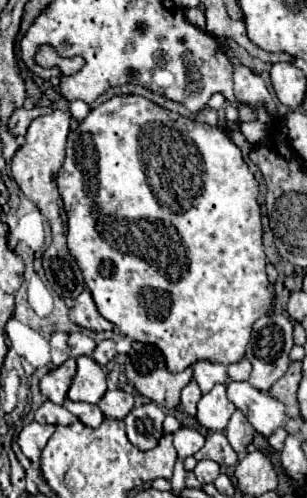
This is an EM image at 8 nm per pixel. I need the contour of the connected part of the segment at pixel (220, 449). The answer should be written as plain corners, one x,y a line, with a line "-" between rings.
212,432
206,438
206,444
202,450
196,452
196,460
214,460
220,466
234,466
238,462
238,454
232,450
228,438
224,432

